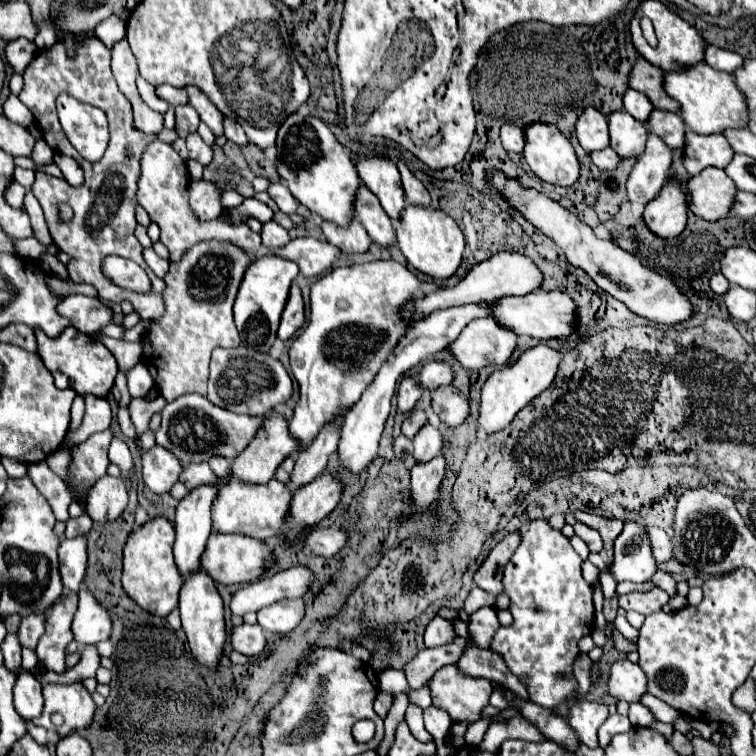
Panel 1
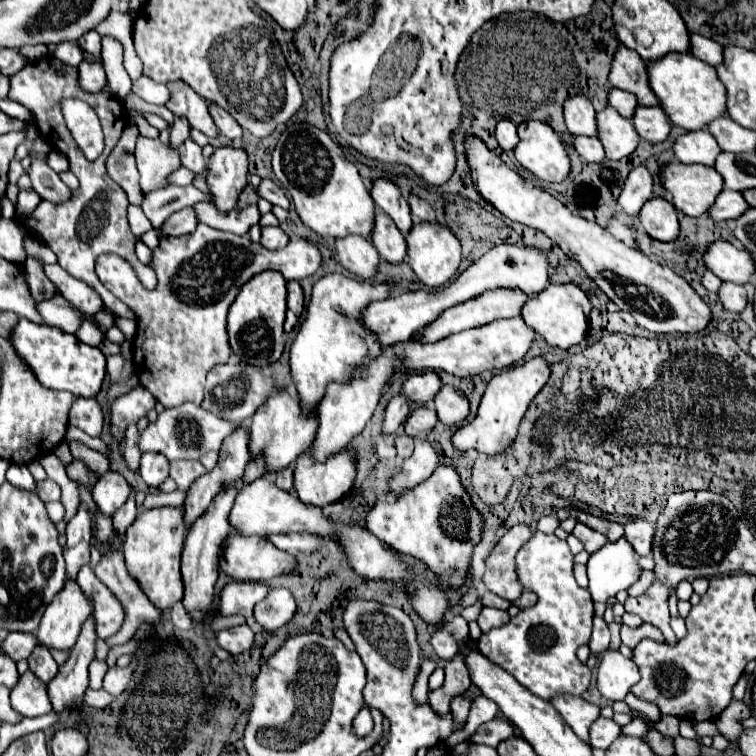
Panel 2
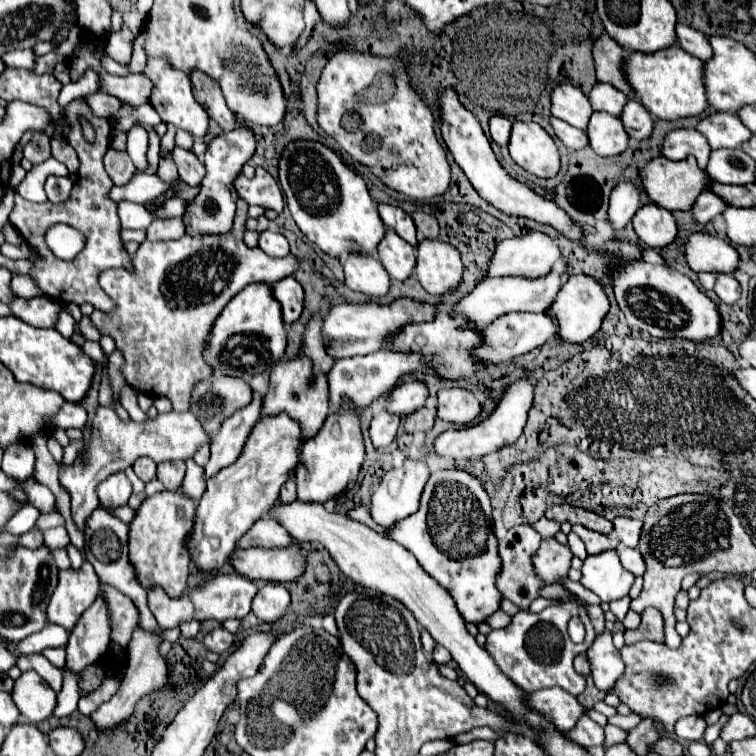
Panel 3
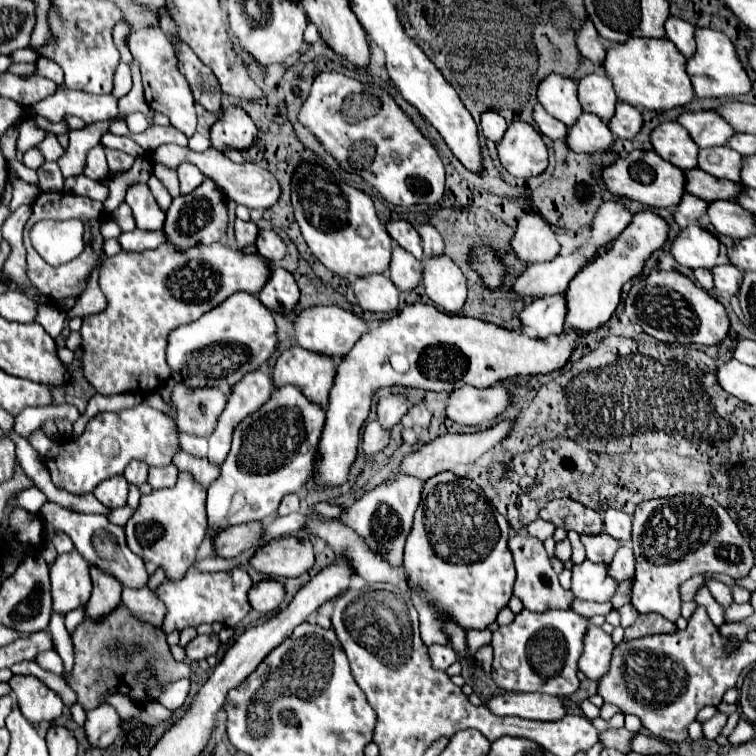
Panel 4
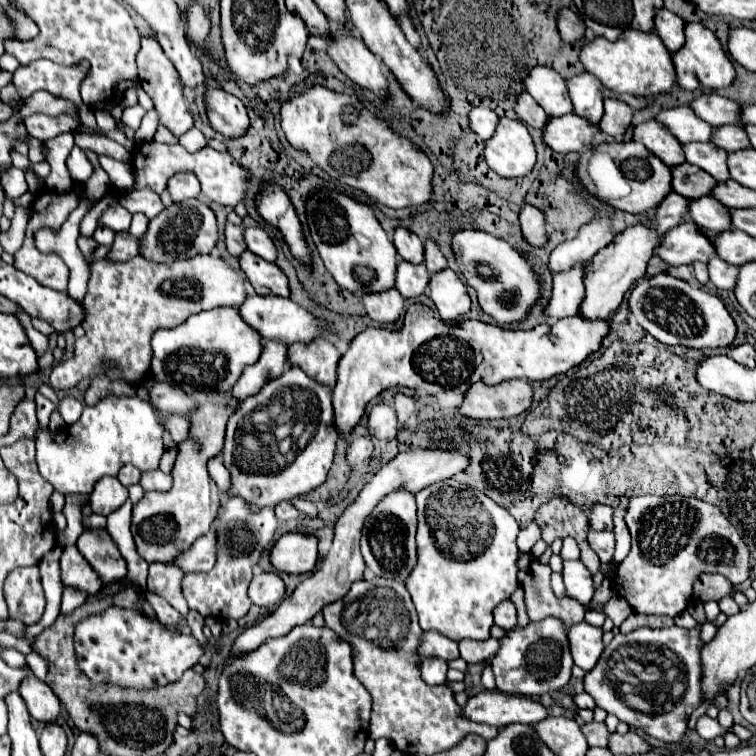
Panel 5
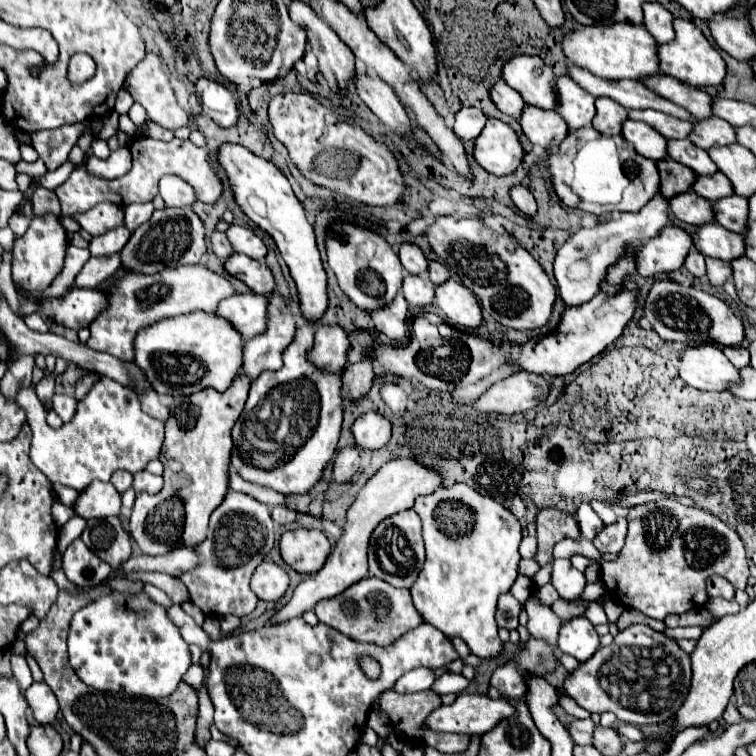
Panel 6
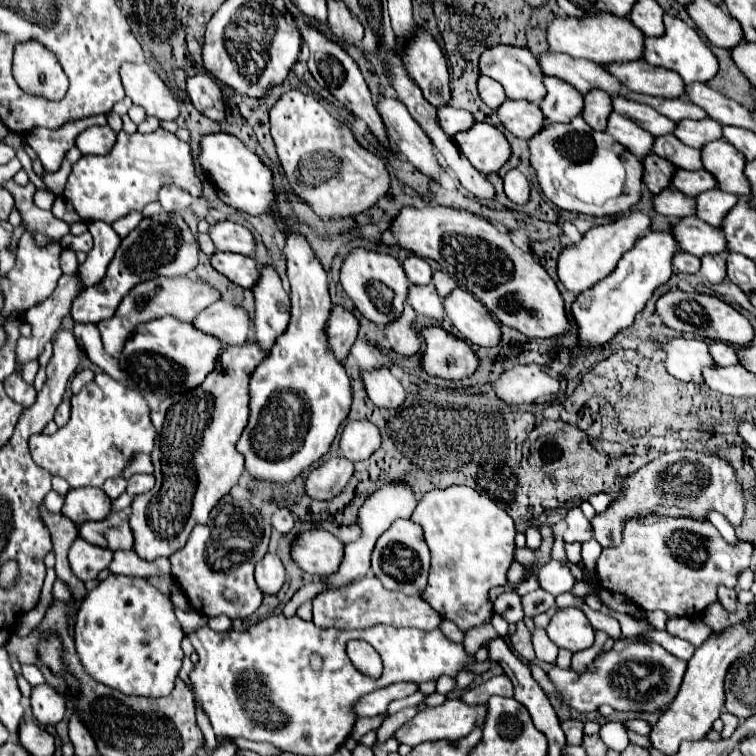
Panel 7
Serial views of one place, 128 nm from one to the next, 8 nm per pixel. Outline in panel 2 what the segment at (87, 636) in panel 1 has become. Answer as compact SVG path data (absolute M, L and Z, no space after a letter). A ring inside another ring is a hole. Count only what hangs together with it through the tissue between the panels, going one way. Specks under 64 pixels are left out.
M90 566L80 568L76 582L82 588L84 596L94 604L90 616L96 622L96 636L102 640L114 636L124 622L124 610L120 602L116 602L116 596L96 578Z

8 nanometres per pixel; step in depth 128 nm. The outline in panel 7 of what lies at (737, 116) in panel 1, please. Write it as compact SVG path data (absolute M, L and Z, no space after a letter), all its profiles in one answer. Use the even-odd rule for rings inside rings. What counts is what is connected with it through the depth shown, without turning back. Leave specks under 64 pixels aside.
M586 16L586 18L556 18L548 26L548 44L552 52L562 52L572 58L588 58L594 64L608 66L614 62L634 62L644 58L644 32L628 18L618 16Z

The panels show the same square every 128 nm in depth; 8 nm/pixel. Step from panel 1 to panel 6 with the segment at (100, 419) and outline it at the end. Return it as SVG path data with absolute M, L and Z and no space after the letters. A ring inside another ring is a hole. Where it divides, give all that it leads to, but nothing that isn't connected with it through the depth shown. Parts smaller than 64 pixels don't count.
M54 394L52 398L52 410L64 420L64 422L70 422L76 414L76 406L78 406L78 400L74 396L64 396L64 394Z

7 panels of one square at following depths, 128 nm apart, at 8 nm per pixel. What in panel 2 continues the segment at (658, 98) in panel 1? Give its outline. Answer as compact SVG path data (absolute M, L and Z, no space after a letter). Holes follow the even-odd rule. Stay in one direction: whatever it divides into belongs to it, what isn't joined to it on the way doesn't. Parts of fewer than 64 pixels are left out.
M620 44L610 72L610 84L620 90L628 90L638 96L638 102L644 106L660 106L656 94L648 84L648 64L626 46Z

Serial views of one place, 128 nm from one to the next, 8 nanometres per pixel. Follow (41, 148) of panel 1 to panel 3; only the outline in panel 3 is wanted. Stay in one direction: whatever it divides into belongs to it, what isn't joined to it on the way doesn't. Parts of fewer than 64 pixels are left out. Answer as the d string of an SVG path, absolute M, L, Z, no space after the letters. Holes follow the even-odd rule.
M50 176L44 184L44 190L46 190L46 196L48 196L48 202L66 202L70 198L70 180L68 178L58 178L58 176Z

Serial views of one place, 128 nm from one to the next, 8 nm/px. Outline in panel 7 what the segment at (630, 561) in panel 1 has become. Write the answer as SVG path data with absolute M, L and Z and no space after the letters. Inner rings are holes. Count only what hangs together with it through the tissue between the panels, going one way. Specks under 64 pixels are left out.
M550 560L544 568L538 570L538 582L540 582L540 588L558 596L562 592L572 592L576 578L564 562Z

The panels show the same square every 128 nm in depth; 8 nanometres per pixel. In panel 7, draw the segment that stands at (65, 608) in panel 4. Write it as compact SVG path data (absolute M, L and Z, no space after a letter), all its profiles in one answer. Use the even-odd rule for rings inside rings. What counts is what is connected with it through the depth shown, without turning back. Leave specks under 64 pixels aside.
M78 536L68 550L68 562L76 578L88 582L88 580L96 580L98 574L108 568L108 564L112 562L112 552L104 548L96 548Z

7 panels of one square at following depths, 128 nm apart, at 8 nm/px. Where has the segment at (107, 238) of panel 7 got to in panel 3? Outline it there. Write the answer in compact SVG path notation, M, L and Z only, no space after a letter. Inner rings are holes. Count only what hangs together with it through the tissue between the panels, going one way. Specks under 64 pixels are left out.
M174 196L174 198L170 198L170 200L164 204L164 208L160 208L154 216L156 216L156 218L160 218L160 216L184 216L188 204L190 204L190 200L184 200L184 198Z

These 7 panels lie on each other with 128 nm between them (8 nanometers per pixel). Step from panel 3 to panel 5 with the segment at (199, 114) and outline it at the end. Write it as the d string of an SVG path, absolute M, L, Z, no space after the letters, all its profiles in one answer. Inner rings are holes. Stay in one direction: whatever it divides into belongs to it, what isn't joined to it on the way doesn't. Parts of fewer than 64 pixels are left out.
M142 36L142 46L140 46L140 52L136 56L136 64L138 64L140 86L152 98L152 102L156 106L156 112L160 116L160 124L164 124L168 130L172 130L174 136L182 136L184 132L188 132L194 126L194 120L192 120L192 116L186 108L182 82L178 78L176 68L172 68L172 62L166 58L164 50L160 48L160 44L154 36Z

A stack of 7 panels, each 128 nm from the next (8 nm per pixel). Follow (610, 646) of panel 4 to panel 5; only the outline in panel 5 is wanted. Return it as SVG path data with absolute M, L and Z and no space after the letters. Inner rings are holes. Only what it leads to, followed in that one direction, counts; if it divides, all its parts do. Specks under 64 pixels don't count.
M580 622L568 630L574 664L580 666L584 672L590 672L604 652L602 634L604 634L602 628L596 628L588 622Z

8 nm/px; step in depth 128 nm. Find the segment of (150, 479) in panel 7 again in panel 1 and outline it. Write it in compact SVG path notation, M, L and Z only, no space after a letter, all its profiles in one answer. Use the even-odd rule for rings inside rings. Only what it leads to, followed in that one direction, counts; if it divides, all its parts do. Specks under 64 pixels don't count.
M200 462L200 464L184 466L180 482L184 482L192 490L192 488L198 488L198 486L216 486L220 482L220 478L212 472L208 462Z

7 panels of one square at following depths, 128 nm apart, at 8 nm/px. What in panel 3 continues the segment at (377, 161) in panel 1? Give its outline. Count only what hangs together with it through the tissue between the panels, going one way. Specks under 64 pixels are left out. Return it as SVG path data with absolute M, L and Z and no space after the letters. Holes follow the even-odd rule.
M378 204L378 212L386 226L394 228L406 242L416 246L416 228L414 228L410 214L406 214L402 208L390 206L390 204Z

